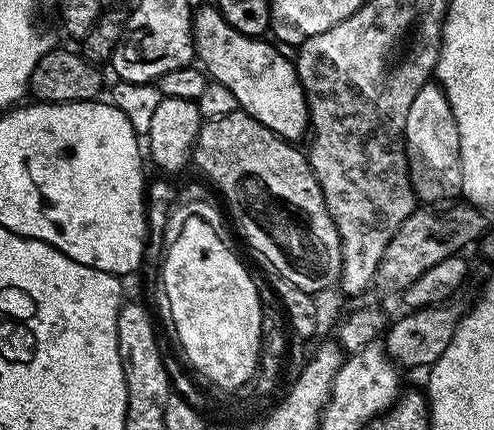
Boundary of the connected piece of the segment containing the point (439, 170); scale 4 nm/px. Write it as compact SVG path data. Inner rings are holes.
M436 82L425 84L423 90L415 94L411 110L407 110L405 157L409 163L413 192L422 205L441 206L461 196L463 166L459 150L459 126L455 126L455 114L451 110L451 102L447 102L447 94Z

